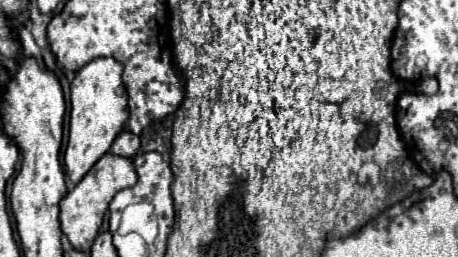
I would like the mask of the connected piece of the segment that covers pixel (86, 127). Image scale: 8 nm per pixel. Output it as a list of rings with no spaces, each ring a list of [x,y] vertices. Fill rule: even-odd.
[[[95,58],[89,64],[85,64],[71,82],[71,122],[69,122],[69,144],[65,150],[65,168],[73,184],[79,184],[83,180],[83,176],[97,164],[101,156],[109,152],[113,140],[127,126],[129,104],[127,104],[127,90],[121,80],[121,72],[123,66],[115,58]]]

